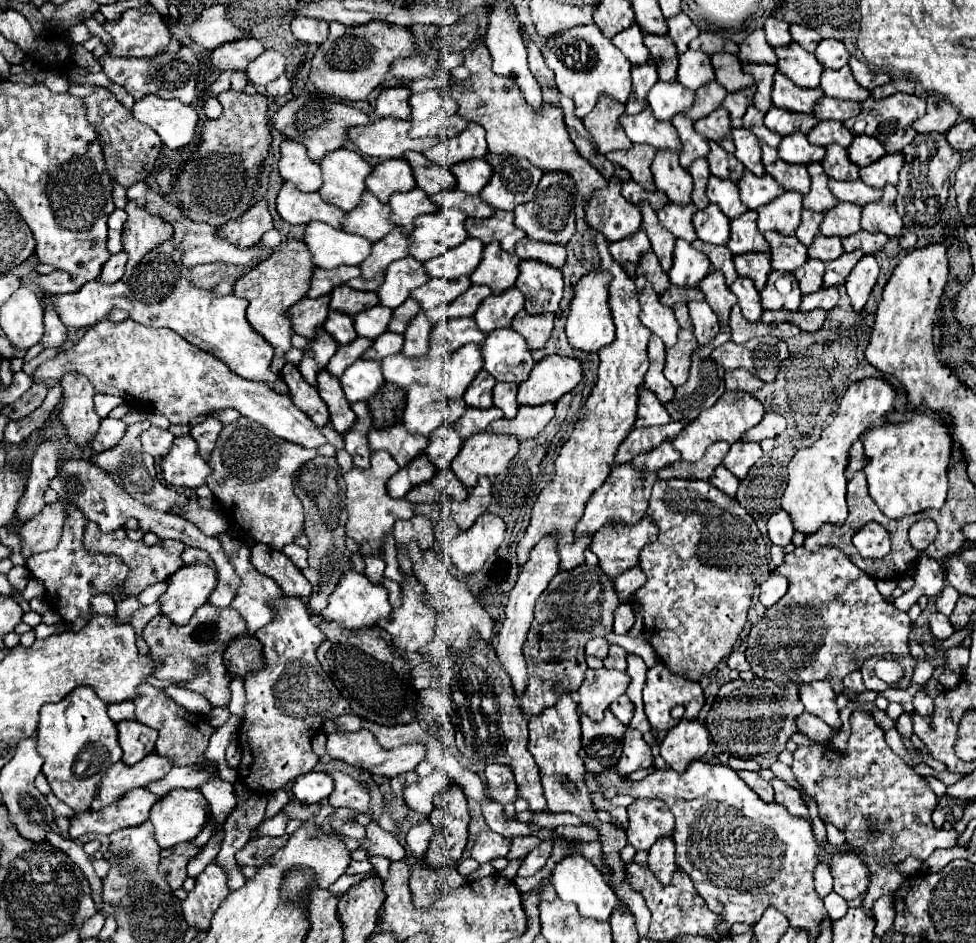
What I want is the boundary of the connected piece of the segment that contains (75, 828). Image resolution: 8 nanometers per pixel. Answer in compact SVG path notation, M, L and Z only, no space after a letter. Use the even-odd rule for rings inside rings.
M132 789L112 805L100 809L100 811L84 811L76 813L70 819L70 837L76 839L84 833L102 833L110 835L112 831L140 825L148 819L150 807L158 801L156 795L152 795L146 789Z

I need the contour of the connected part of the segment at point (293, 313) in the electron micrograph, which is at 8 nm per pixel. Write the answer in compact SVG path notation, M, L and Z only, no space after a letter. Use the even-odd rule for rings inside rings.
M322 295L316 299L304 297L296 305L290 307L290 321L298 335L304 335L312 339L316 335L316 329L326 321L330 311L330 295Z

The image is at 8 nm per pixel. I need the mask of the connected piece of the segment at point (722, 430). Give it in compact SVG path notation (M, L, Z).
M726 391L710 409L702 411L698 415L698 419L694 419L692 423L688 423L688 427L684 427L684 431L674 439L674 447L680 451L684 461L698 461L704 453L706 447L716 443L716 441L726 441L726 443L736 443L748 429L752 429L754 425L758 425L764 417L764 407L762 403L744 391Z

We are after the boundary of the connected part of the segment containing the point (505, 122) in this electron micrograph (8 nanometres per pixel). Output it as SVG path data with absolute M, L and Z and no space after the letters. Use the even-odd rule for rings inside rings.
M484 43L474 45L474 49L466 47L462 55L464 55L462 65L470 71L470 77L464 83L448 85L444 91L450 93L450 97L460 105L458 109L460 117L464 117L466 121L478 121L486 129L486 141L490 153L510 153L514 157L526 157L544 171L550 169L566 171L574 177L578 193L584 199L590 199L594 189L606 187L608 181L600 175L596 167L592 167L576 151L574 143L570 141L560 107L552 103L542 103L542 107L534 111L522 97L522 91L512 77L496 75L492 71L492 57Z

